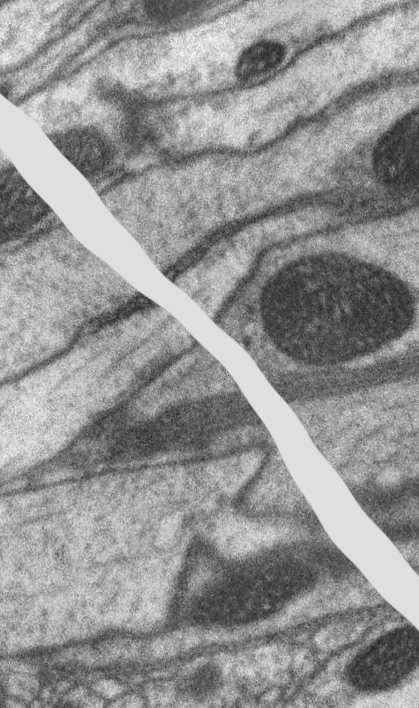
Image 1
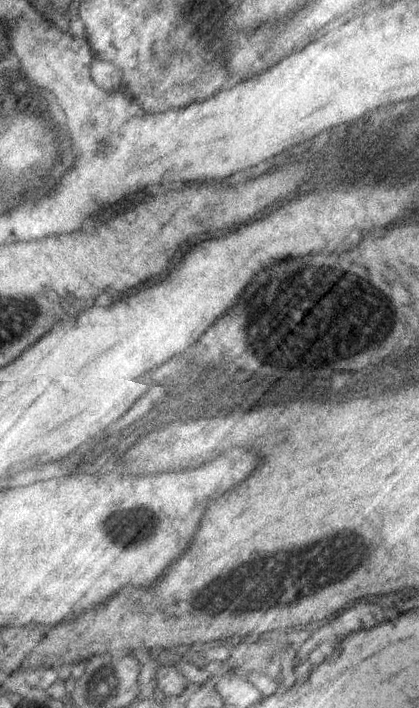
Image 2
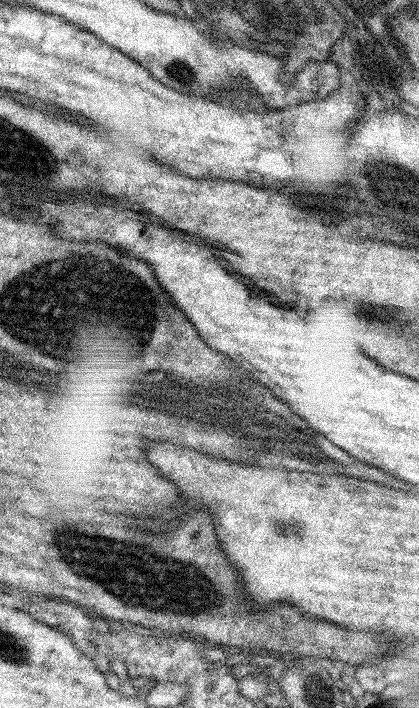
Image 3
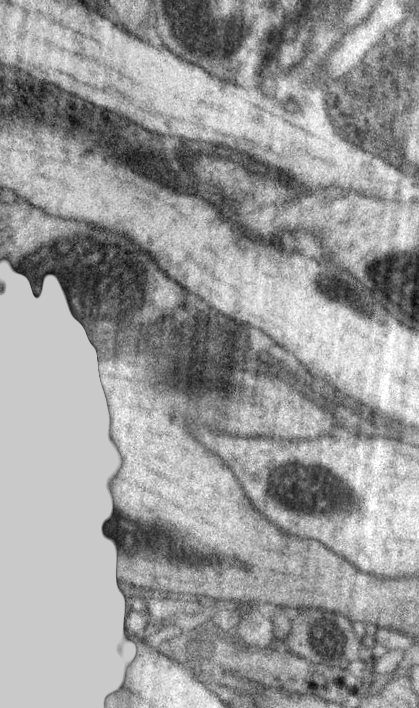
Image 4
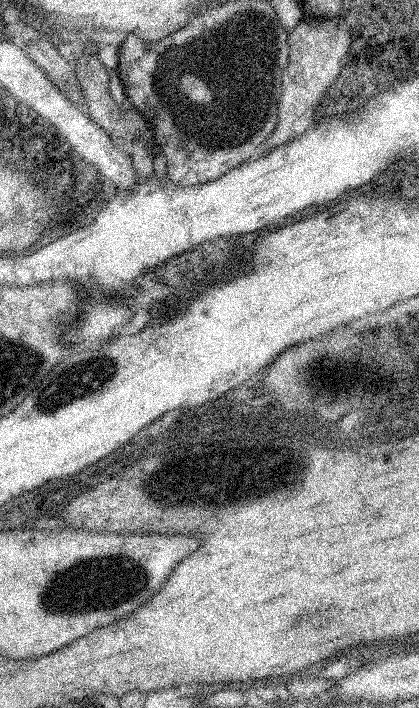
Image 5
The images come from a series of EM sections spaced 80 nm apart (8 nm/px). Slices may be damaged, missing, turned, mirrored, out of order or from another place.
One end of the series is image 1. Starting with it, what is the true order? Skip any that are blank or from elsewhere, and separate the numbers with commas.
1, 3, 2, 4, 5

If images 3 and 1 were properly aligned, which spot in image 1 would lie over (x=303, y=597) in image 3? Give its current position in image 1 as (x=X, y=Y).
(x=91, y=613)

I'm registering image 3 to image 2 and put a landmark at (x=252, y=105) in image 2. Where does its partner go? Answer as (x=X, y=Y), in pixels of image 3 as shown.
(x=171, y=109)

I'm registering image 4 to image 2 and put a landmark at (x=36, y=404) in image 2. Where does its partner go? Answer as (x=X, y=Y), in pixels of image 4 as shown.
(x=395, y=360)

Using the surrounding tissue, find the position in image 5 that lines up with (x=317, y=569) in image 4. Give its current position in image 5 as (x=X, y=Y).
(x=94, y=656)

